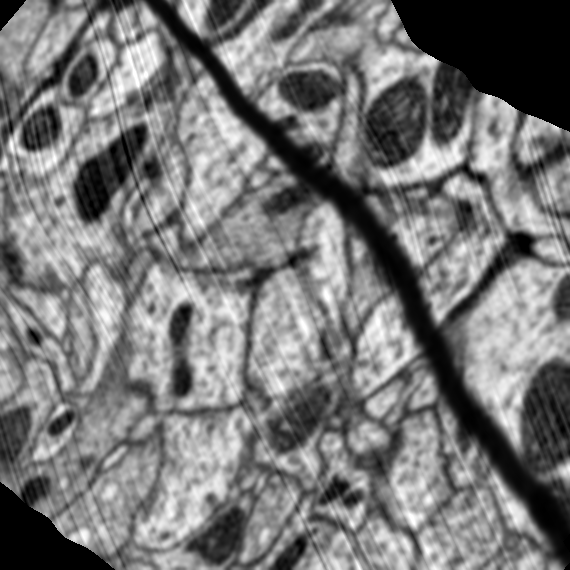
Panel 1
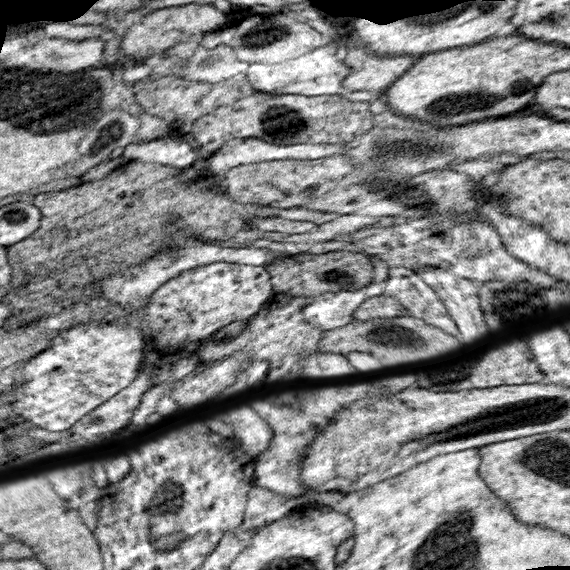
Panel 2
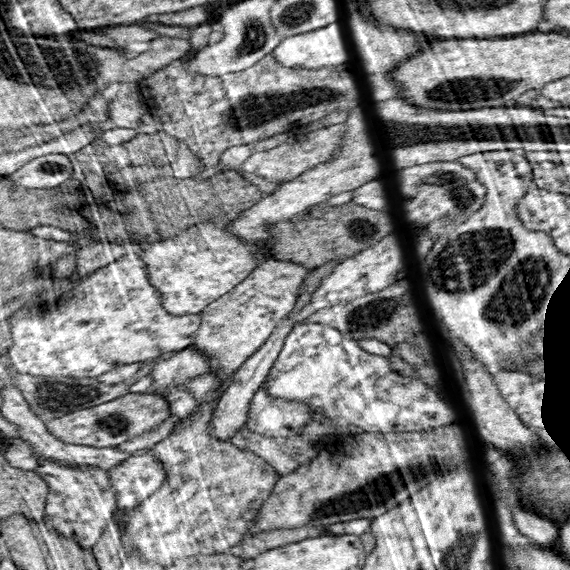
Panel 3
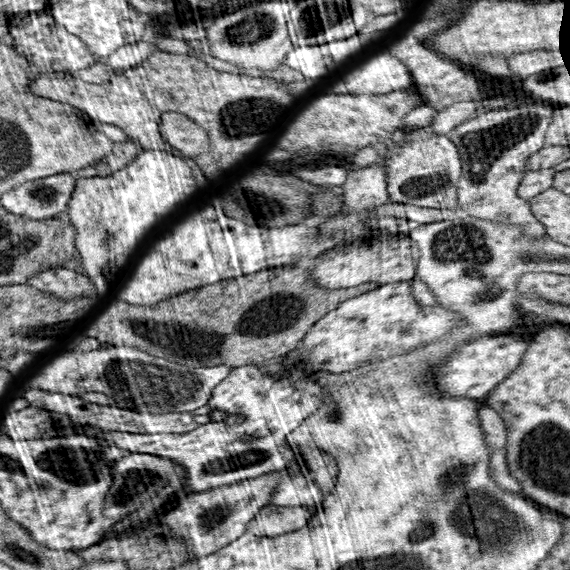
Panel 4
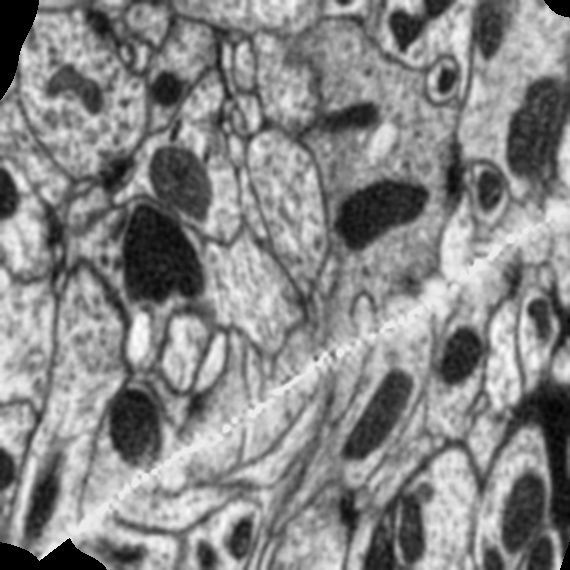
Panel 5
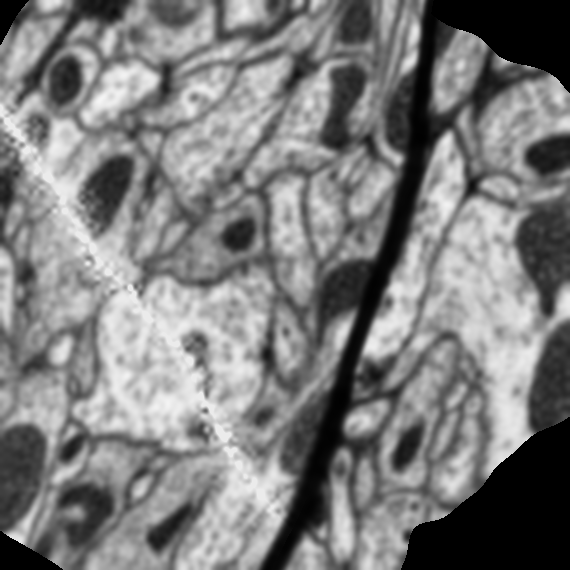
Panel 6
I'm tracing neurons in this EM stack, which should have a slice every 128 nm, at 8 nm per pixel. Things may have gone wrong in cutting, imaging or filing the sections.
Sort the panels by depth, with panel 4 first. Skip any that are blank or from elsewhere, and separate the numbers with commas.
4, 6, 1, 3, 2, 5

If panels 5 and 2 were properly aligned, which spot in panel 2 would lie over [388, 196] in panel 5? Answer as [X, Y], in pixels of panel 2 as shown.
[139, 230]

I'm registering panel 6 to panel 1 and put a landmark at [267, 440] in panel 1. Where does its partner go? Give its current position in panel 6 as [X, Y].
[293, 457]

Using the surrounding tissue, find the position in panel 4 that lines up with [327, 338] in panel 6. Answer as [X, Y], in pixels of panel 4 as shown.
[236, 339]

